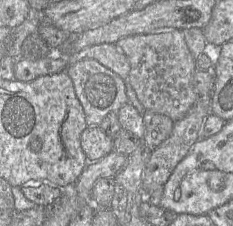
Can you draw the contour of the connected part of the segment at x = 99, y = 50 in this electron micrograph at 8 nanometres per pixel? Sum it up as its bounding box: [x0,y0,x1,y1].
[60,44,130,80]

